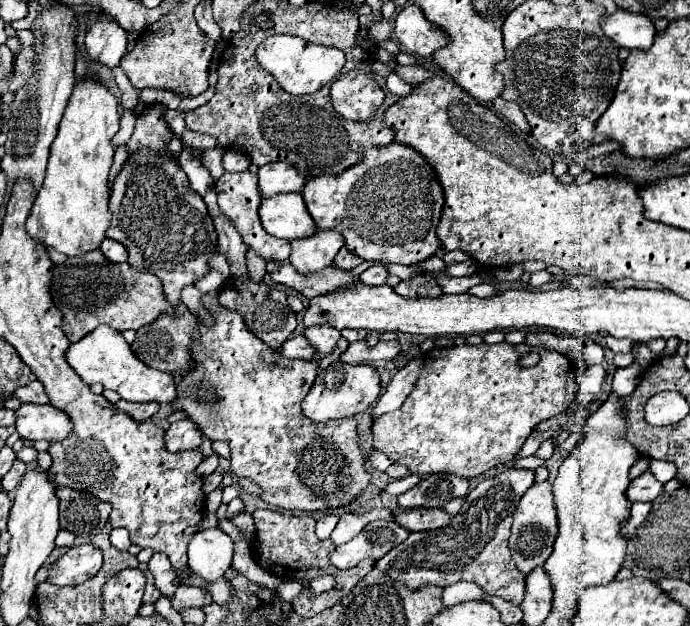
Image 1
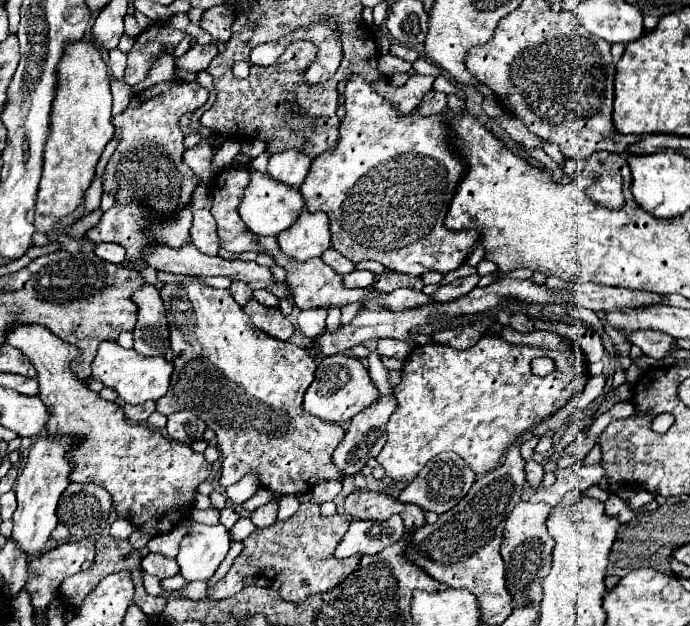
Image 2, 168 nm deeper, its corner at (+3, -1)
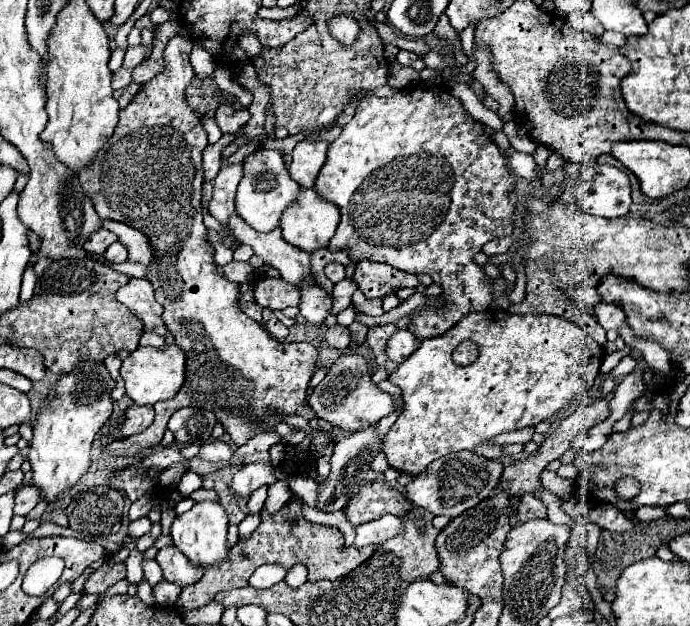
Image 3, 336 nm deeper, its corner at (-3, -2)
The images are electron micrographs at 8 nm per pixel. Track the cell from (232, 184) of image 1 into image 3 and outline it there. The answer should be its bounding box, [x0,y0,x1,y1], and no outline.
[209,164,243,236]

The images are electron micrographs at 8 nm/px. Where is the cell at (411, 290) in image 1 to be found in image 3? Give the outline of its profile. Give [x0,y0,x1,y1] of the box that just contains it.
[353,260,419,298]

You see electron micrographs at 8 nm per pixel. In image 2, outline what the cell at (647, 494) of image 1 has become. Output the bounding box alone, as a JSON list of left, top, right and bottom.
[605,495,635,523]

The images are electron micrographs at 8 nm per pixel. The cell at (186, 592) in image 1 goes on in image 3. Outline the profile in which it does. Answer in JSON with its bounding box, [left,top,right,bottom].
[238,513,261,542]

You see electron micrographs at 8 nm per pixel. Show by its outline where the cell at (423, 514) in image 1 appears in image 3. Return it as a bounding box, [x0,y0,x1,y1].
[347,482,413,526]

